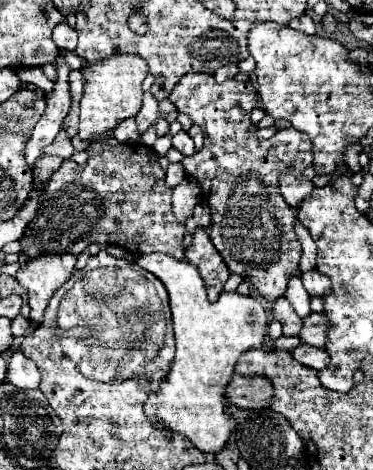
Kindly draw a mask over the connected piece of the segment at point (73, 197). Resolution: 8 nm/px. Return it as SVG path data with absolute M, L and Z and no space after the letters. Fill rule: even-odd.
M97 138L85 152L89 156L87 164L79 166L73 160L65 160L47 182L39 210L19 240L21 254L25 258L39 258L41 254L71 254L71 250L73 254L81 254L91 244L93 234L101 234L107 244L119 246L129 254L163 252L183 260L185 226L179 224L171 212L171 188L165 186L165 170L161 168L155 150L141 142L121 144L115 138Z

